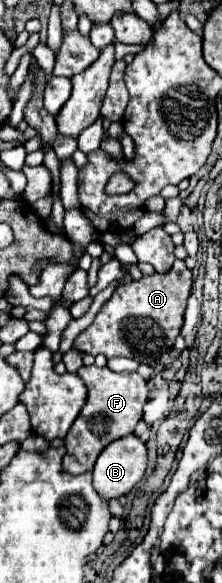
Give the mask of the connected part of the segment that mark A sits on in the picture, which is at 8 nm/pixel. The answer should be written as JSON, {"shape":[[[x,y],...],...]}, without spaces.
{"shape":[[[176,260],[168,274],[152,274],[144,276],[138,282],[122,284],[114,290],[112,298],[102,306],[96,320],[88,330],[84,330],[74,348],[80,352],[88,352],[92,356],[104,354],[136,358],[140,364],[150,364],[160,358],[162,352],[172,350],[184,322],[186,300],[192,290],[192,272],[184,264],[184,260]]]}

